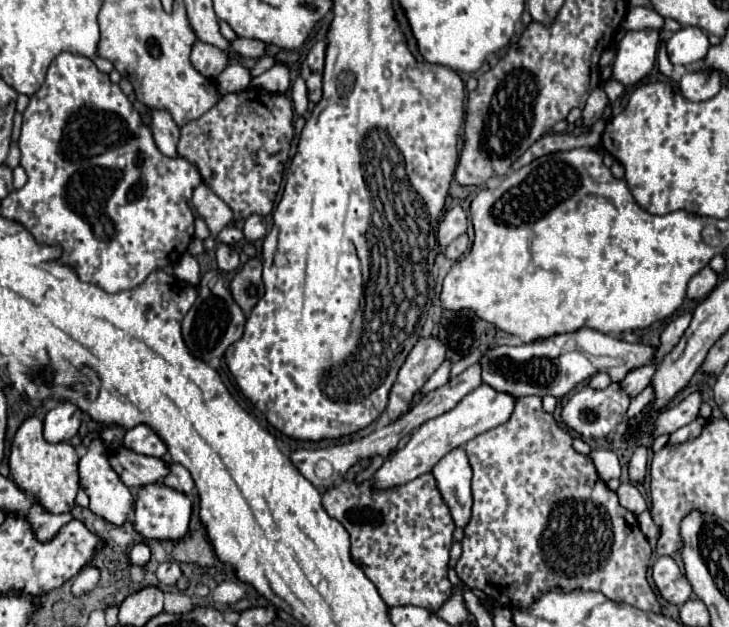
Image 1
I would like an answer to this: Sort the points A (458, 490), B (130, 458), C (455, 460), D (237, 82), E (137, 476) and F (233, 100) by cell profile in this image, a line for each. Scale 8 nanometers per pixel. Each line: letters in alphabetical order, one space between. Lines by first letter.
A C
B E
D
F

